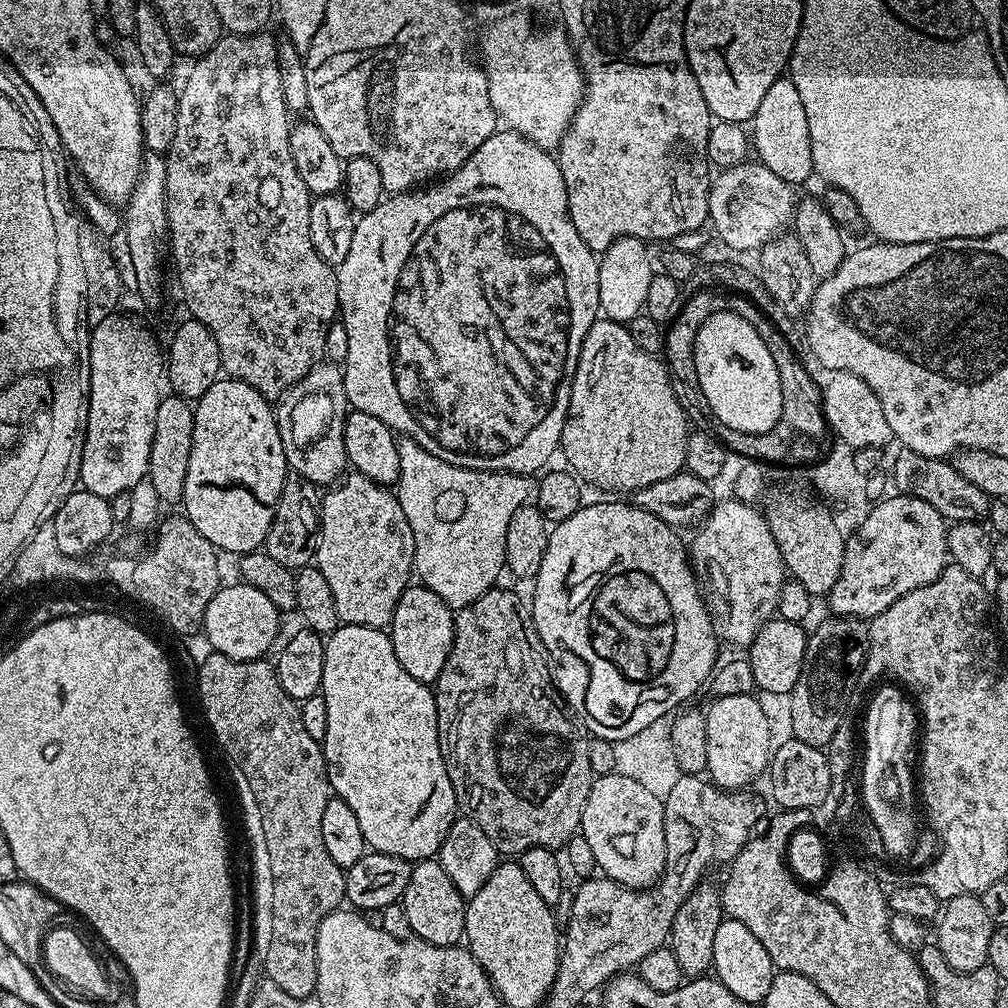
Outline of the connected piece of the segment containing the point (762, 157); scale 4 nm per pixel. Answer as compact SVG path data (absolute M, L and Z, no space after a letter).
M778 79L770 90L766 90L762 103L750 121L750 144L755 159L764 164L766 170L778 174L782 182L799 186L813 179L810 126L806 126L806 109L802 107L798 86L794 86L792 79Z

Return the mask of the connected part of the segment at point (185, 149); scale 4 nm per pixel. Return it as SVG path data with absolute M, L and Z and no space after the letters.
M267 31L255 32L252 36L221 35L220 41L193 63L196 65L193 66L184 89L179 89L178 134L174 134L174 142L166 154L166 232L169 237L172 235L172 252L176 255L177 266L180 267L180 288L184 291L187 315L202 322L214 334L214 342L218 342L220 351L221 369L231 379L246 382L264 396L275 398L291 393L292 387L304 379L311 368L315 368L325 359L324 347L328 344L328 331L331 330L332 323L337 323L340 303L333 265L326 263L318 254L318 250L314 250L314 242L310 242L310 206L314 197L306 190L306 182L298 178L298 166L294 166L294 154L290 150L290 113L286 106L286 98L282 98L280 45L277 37L268 35Z

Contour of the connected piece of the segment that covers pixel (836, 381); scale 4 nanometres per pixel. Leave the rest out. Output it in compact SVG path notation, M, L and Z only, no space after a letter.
M817 367L812 372L814 382L820 388L820 400L824 404L824 416L828 420L831 435L836 436L841 445L853 450L862 448L883 449L884 444L892 444L894 437L890 425L886 423L886 414L882 414L882 402L878 402L878 394L862 382L854 374L846 374L846 370L830 370Z

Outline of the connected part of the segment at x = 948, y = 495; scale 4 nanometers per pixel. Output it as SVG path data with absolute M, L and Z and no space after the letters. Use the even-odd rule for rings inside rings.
M900 450L896 461L890 469L890 480L897 493L922 498L922 502L930 502L938 514L942 514L945 521L959 522L962 520L983 521L988 515L990 498L974 482L969 482L954 470L954 466L947 459L926 458L922 454L914 454L907 450Z

